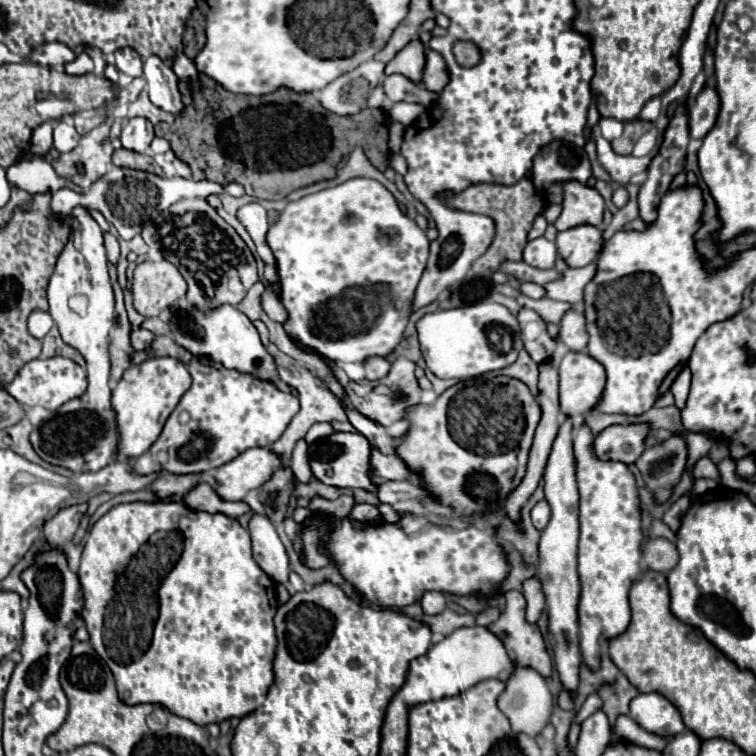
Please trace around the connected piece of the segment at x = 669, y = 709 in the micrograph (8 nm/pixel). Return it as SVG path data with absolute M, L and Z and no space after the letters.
M657 692L637 694L631 700L629 716L647 732L653 732L665 738L671 738L687 730L679 710L665 696Z

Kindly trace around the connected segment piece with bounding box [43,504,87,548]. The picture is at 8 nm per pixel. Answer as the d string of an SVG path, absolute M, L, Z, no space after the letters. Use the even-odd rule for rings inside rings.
M77 504L77 506L69 506L65 510L61 510L57 516L53 516L43 530L43 540L47 544L51 544L53 548L65 548L67 542L73 540L79 520L85 514L87 504Z

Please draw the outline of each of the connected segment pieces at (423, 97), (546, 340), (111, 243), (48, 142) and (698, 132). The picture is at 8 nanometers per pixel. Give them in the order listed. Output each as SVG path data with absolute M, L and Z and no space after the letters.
M403 74L387 76L383 82L383 90L391 102L405 100L405 102L417 102L423 106L429 106L433 102L433 94L429 90L425 90L425 86L409 80Z
M521 308L517 314L521 326L521 338L529 356L539 364L545 358L551 358L555 352L555 340L547 334L547 322L533 310Z
M105 234L105 248L107 248L107 254L109 254L109 262L117 264L117 260L119 260L119 242L117 242L117 238L111 236L111 234Z
M45 122L33 132L33 136L31 136L31 152L33 154L39 154L39 156L47 154L47 150L53 146L51 132L53 132L53 122Z
M705 86L689 106L691 138L703 138L715 124L719 114L719 94L715 86Z

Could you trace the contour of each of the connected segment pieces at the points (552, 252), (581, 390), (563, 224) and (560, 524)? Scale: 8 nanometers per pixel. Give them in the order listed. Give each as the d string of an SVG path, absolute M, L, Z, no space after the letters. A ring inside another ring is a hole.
M545 236L529 240L523 250L523 262L529 266L553 268L555 258L557 258L557 246L555 246L555 242L547 240Z
M567 352L559 364L559 402L565 416L593 410L605 388L605 368L587 352Z
M567 182L565 186L565 200L563 200L563 212L555 220L557 230L567 230L583 224L601 226L605 202L601 194L595 188L587 188L579 182Z
M565 418L559 428L559 434L553 442L545 474L543 474L545 500L551 506L551 520L541 532L539 542L539 564L537 574L543 584L549 610L549 642L555 650L555 666L561 676L561 682L567 690L577 690L579 682L579 626L577 626L577 550L579 540L579 491L575 480L575 458L573 458L573 420Z

